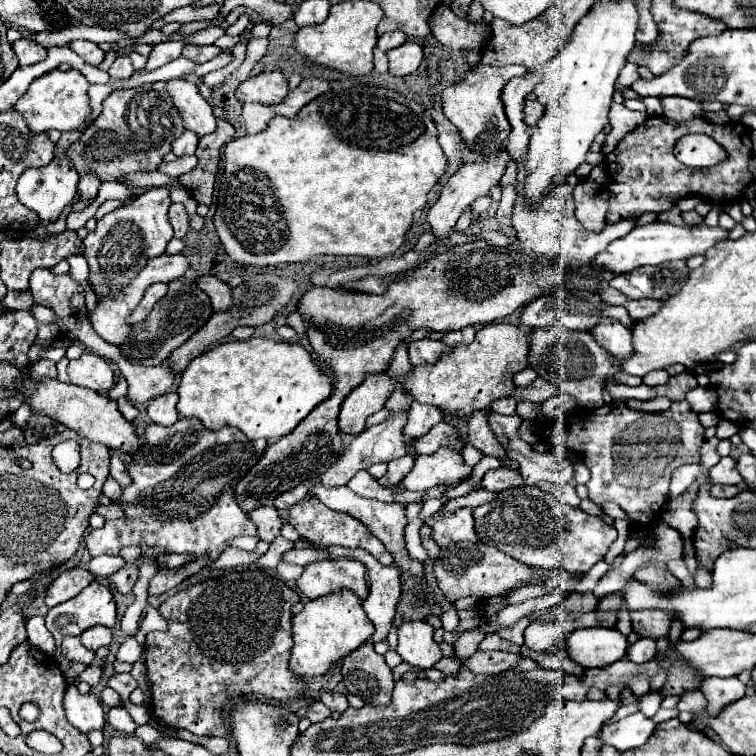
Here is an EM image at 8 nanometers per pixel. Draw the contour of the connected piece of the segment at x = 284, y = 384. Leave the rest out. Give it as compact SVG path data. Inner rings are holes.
M251 337L245 341L221 343L215 349L209 349L195 357L183 371L177 393L179 415L197 417L209 431L217 431L221 427L235 427L253 441L277 441L283 435L291 433L315 405L319 405L331 395L331 379L325 373L321 373L321 369L313 363L311 355L301 345Z

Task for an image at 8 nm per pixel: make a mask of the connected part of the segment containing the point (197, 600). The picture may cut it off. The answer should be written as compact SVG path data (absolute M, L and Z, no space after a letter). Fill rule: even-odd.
M257 569L231 571L217 579L193 585L161 603L159 613L167 621L167 631L151 631L145 637L145 667L151 683L151 715L161 723L187 729L195 735L229 737L231 729L223 719L223 703L231 695L253 695L261 701L293 703L303 699L305 681L289 669L293 649L291 607L299 595L279 577Z

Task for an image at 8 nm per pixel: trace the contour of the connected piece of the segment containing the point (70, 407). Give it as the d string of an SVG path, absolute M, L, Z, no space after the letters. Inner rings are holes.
M27 379L25 381L25 391L23 395L31 395L31 411L51 415L59 423L67 425L69 429L75 429L83 437L91 441L99 441L111 449L119 449L123 453L135 453L141 445L141 439L135 435L135 427L123 419L123 415L117 409L117 403L109 401L107 395L99 395L97 391L77 387L77 385L67 385L57 379L45 379L41 383Z

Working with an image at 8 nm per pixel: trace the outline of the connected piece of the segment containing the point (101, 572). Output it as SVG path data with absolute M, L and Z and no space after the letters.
M99 555L99 557L91 559L89 573L93 573L95 579L105 579L111 573L119 571L123 565L125 565L123 557L117 557L117 555Z

